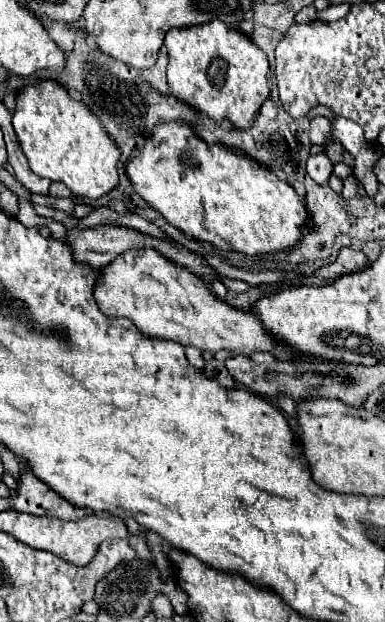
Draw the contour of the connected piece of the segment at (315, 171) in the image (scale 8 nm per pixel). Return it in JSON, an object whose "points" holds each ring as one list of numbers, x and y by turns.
{"points":[[315,154,307,160,307,174,317,184,327,184,329,176,333,174,333,162,327,158,327,154]]}

